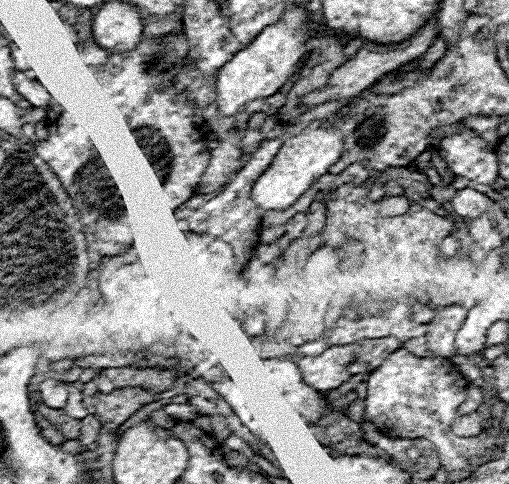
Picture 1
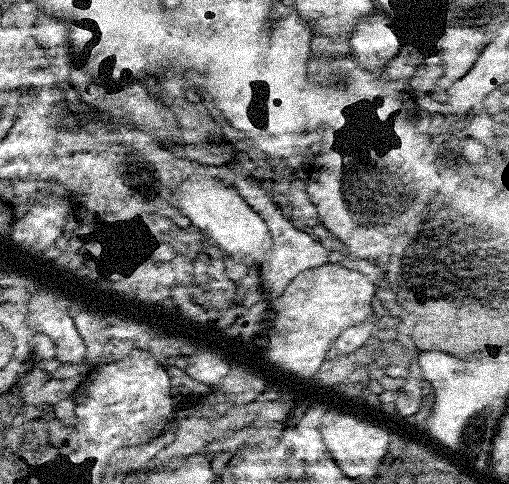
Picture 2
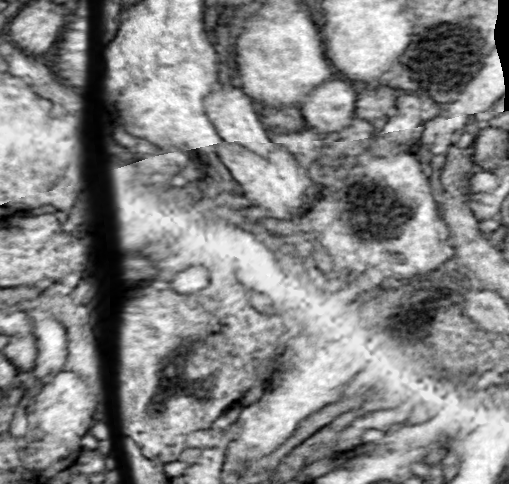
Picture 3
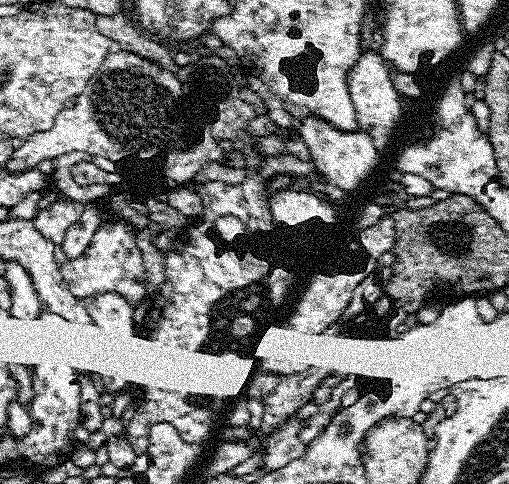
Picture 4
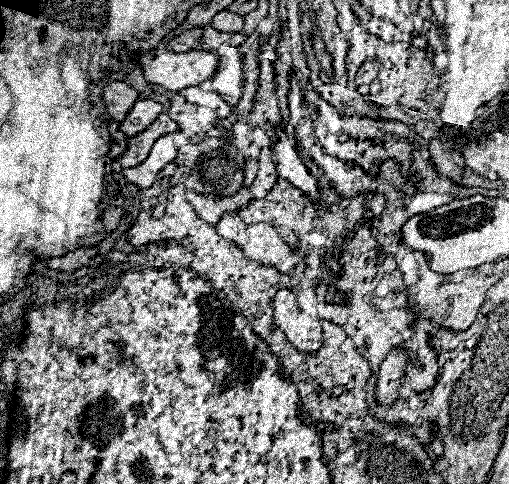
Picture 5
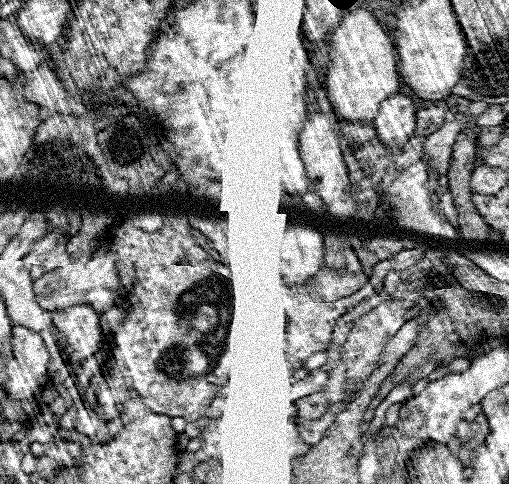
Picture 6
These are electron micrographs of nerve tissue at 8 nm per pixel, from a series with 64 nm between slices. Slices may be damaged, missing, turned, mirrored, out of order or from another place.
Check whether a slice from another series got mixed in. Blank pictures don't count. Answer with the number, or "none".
5

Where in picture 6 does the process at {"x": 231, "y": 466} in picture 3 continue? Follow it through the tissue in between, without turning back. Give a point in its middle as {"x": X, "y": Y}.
{"x": 314, "y": 406}

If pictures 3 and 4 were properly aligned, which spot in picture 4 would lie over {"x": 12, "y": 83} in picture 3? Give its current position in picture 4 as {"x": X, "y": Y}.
{"x": 81, "y": 17}

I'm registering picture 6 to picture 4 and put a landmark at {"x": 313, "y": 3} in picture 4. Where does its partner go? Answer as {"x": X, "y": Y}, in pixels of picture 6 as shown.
{"x": 218, "y": 59}

